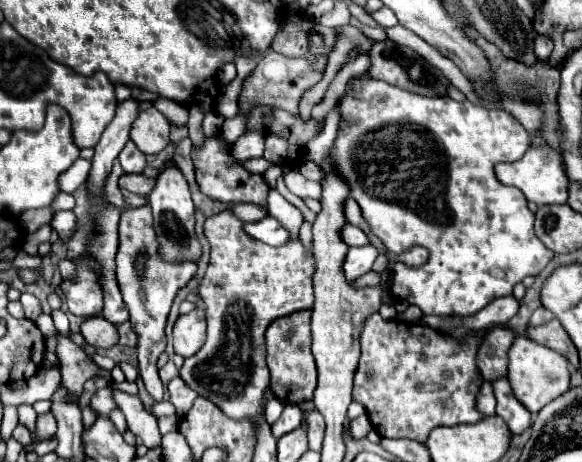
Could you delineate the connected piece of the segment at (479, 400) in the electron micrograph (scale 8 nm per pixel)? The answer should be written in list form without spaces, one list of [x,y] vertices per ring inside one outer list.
[[[482,381],[478,397],[476,397],[476,409],[484,417],[488,417],[488,415],[494,415],[494,407],[496,407],[496,399],[492,395],[492,385],[488,381]]]

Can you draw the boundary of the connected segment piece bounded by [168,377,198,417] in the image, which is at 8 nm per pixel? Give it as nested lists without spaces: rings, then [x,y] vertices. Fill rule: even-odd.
[[[174,377],[168,383],[168,393],[170,393],[170,403],[176,407],[176,415],[184,417],[188,407],[192,407],[194,399],[198,397],[196,391],[192,391],[180,377]]]

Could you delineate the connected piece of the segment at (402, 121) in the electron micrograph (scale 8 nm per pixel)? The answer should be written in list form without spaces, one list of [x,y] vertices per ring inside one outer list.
[[[356,77],[348,81],[336,107],[340,109],[340,123],[328,159],[334,171],[348,183],[350,195],[360,205],[370,231],[394,255],[414,245],[430,251],[430,259],[422,267],[394,265],[390,295],[396,301],[406,299],[420,307],[424,315],[470,317],[490,301],[512,295],[516,283],[528,275],[538,275],[554,257],[554,251],[532,229],[534,213],[528,209],[522,191],[504,187],[492,175],[496,163],[520,159],[530,147],[528,133],[512,115],[500,109],[478,107],[470,101],[458,103],[448,95],[424,97],[390,83]]]

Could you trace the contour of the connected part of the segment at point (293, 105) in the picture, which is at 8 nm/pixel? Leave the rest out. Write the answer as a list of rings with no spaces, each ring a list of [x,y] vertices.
[[[266,53],[266,57],[258,63],[258,67],[252,71],[252,75],[248,75],[244,79],[242,85],[242,93],[240,93],[240,105],[246,113],[250,113],[250,109],[254,105],[262,105],[262,107],[278,107],[284,109],[292,115],[298,115],[298,103],[302,93],[316,85],[322,79],[322,71],[314,69],[314,63],[308,59],[290,59],[284,55],[270,55]]]

